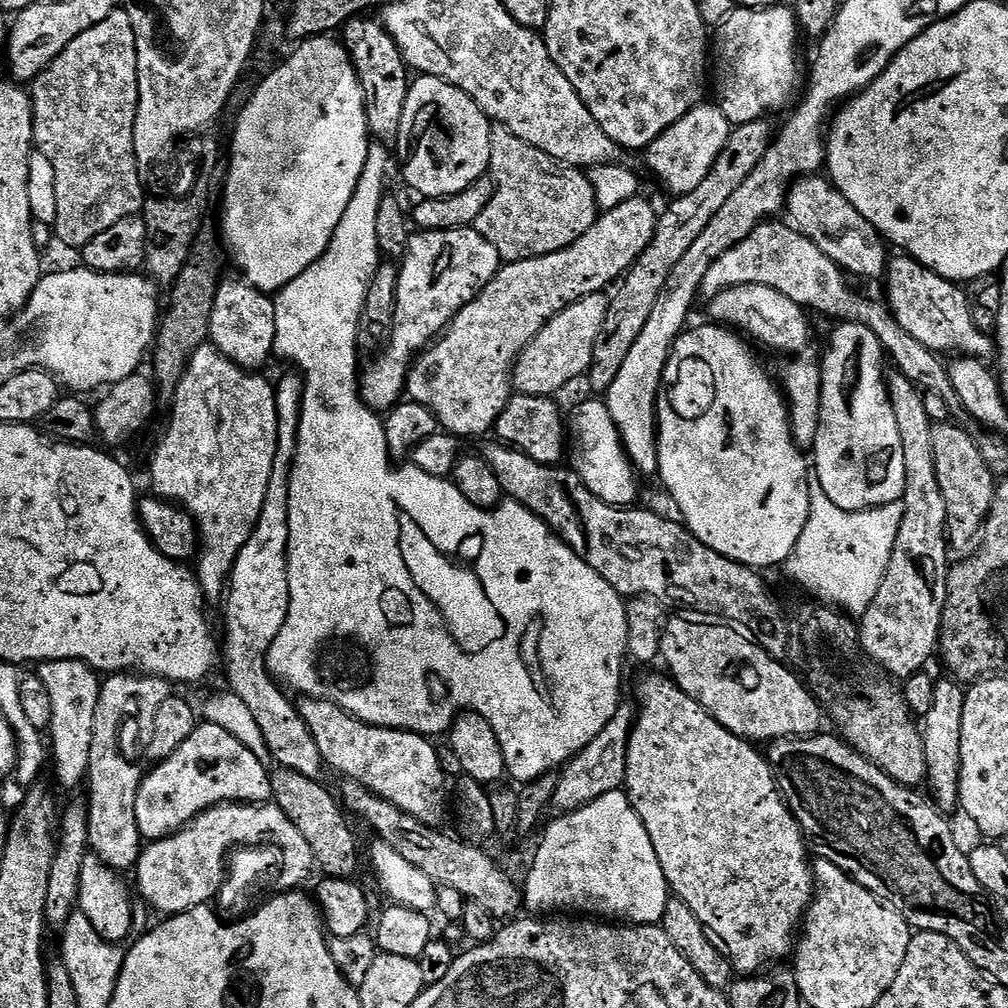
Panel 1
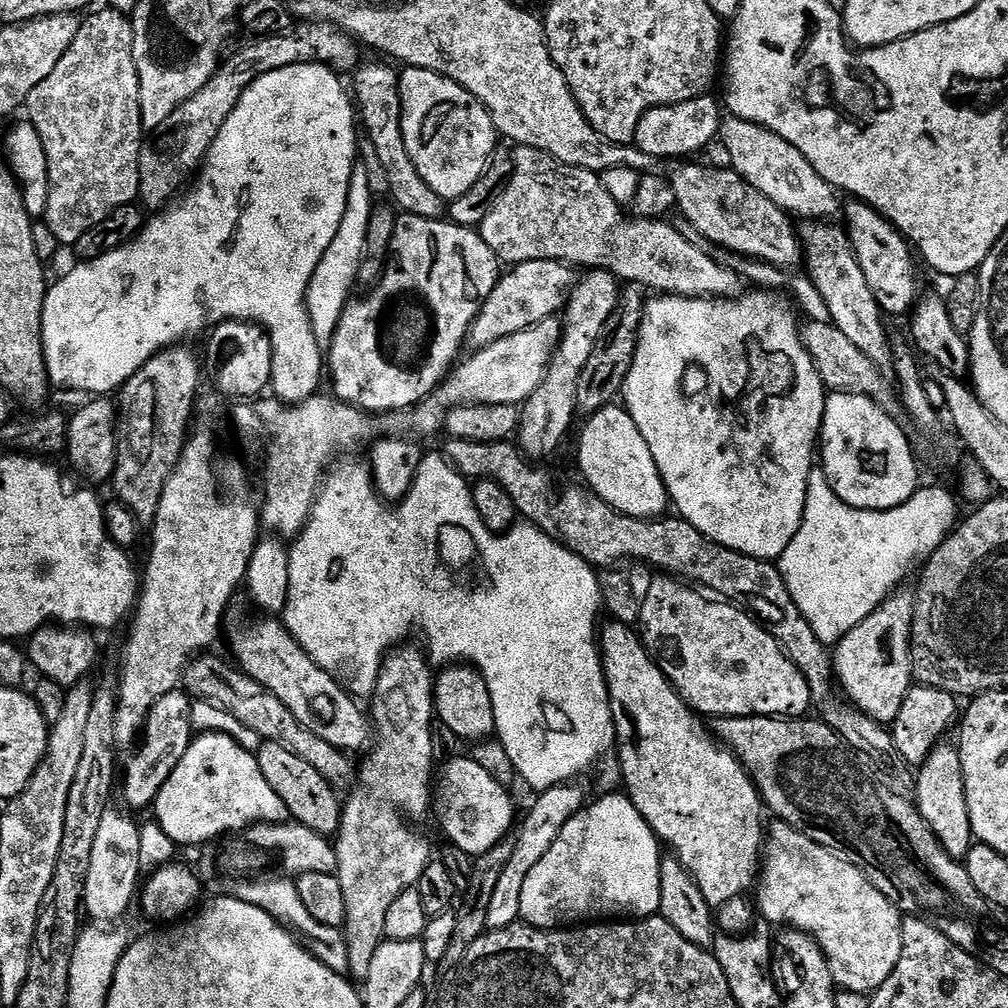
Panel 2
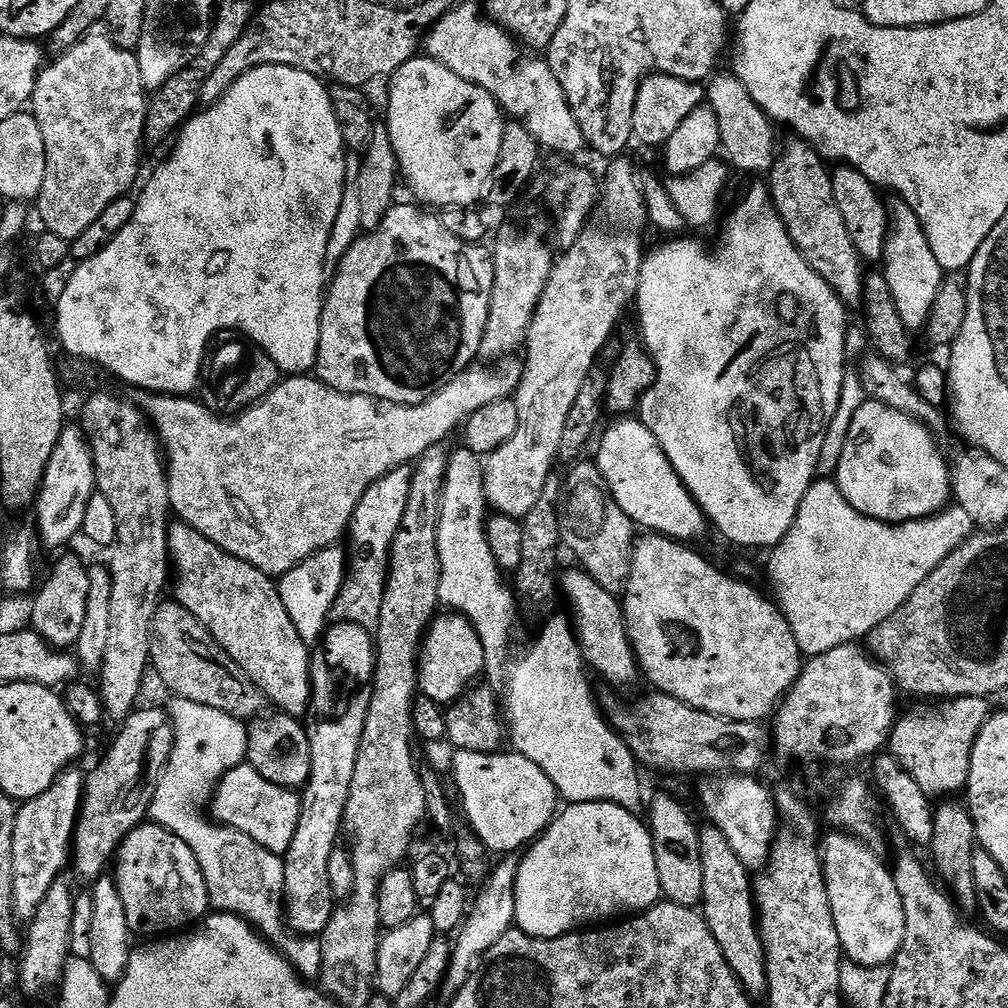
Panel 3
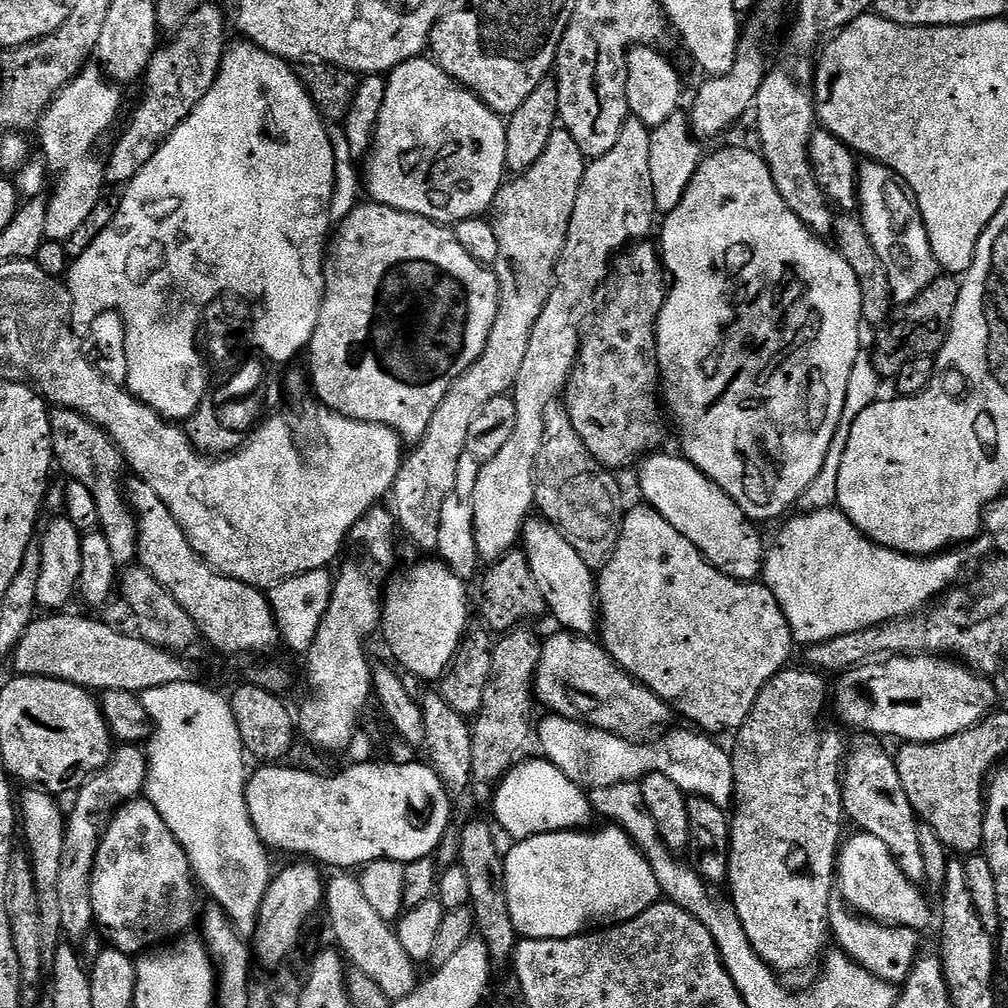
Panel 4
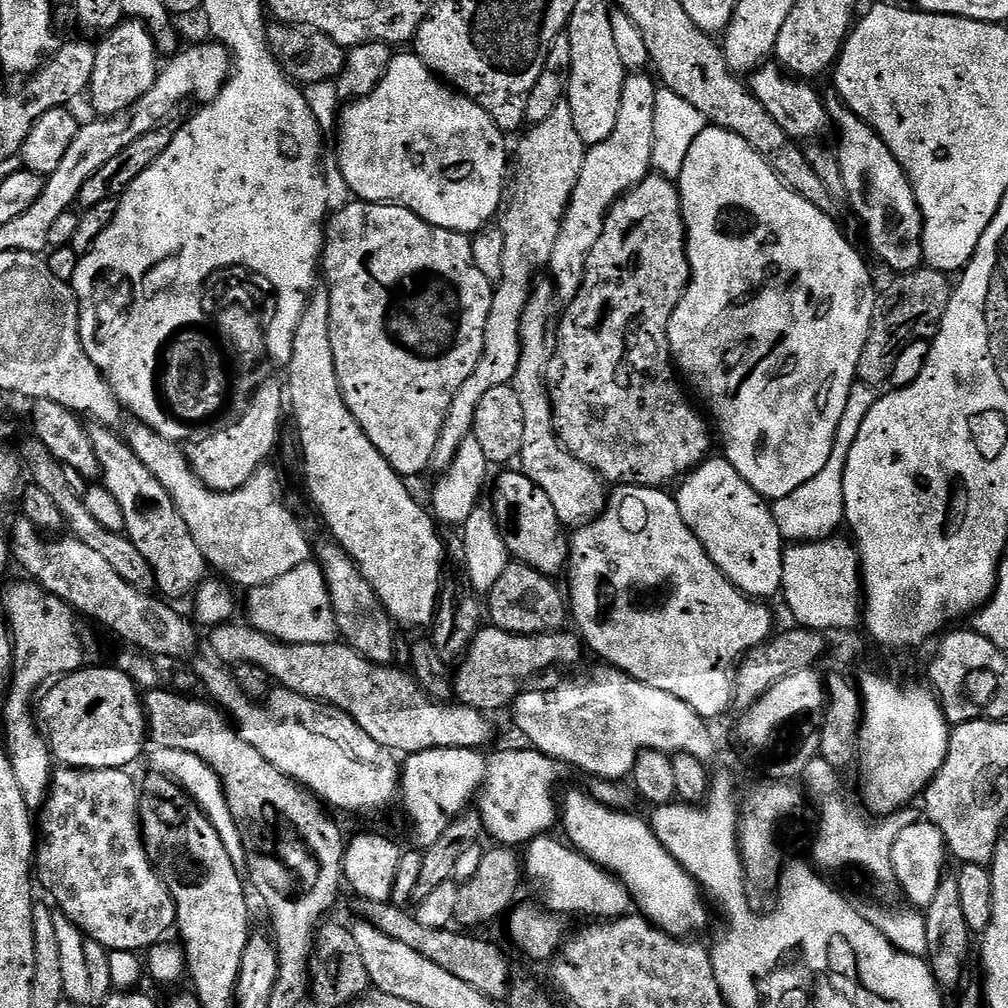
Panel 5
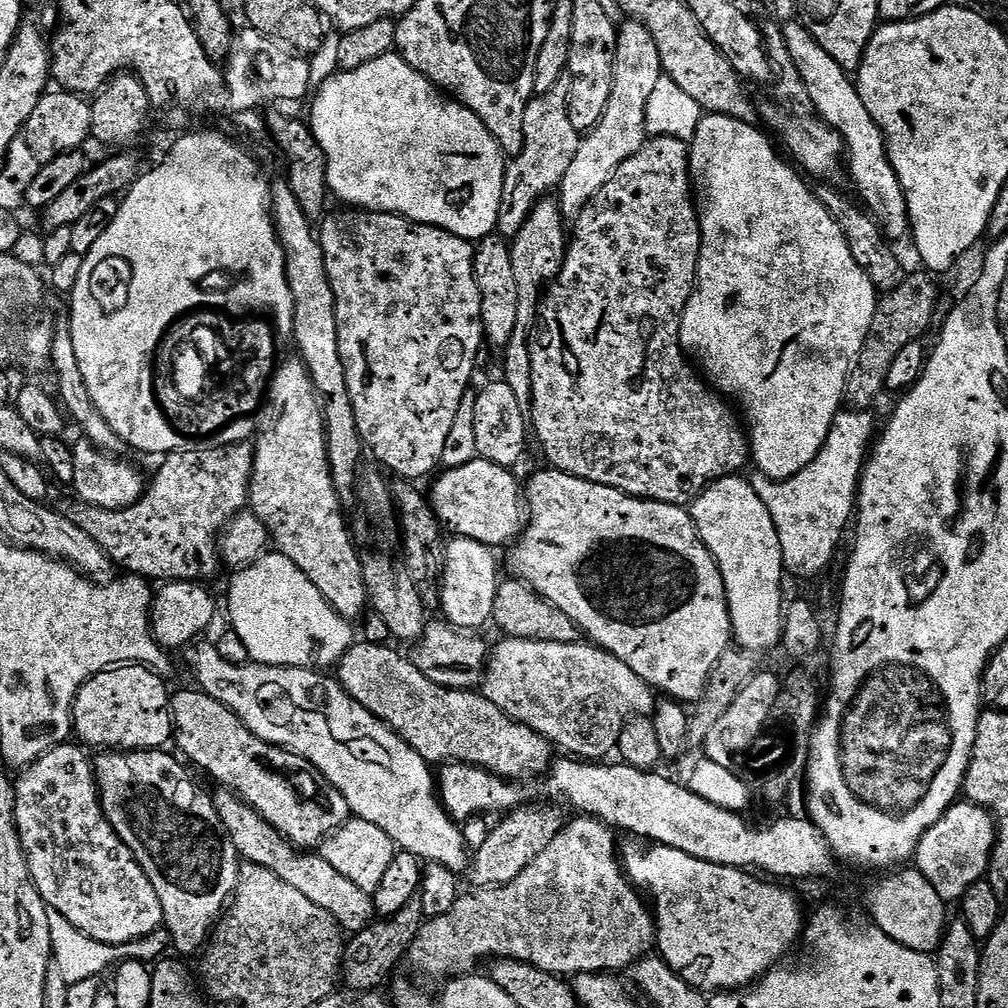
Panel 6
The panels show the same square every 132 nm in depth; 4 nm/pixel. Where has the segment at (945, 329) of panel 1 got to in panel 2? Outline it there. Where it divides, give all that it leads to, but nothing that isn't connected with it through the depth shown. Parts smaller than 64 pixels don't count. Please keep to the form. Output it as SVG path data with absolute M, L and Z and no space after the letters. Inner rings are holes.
M855 198L843 205L842 227L854 246L858 266L862 266L862 275L865 276L866 283L874 294L874 302L878 302L881 312L889 317L907 317L920 299L922 289L920 280L916 277L917 261L914 259L913 249L903 234L881 212Z

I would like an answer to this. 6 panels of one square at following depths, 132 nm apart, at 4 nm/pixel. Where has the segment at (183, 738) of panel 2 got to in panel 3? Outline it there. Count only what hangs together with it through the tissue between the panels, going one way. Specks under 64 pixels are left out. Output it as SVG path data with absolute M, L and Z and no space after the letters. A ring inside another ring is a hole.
M137 707L136 711L124 721L116 741L108 748L108 753L100 760L100 765L87 773L84 782L84 800L80 803L80 817L76 819L76 830L72 834L70 849L70 868L82 879L95 882L109 871L114 857L120 850L120 843L140 824L145 823L152 807L152 799L164 773L164 767L172 753L176 735L172 729L172 718L160 708Z

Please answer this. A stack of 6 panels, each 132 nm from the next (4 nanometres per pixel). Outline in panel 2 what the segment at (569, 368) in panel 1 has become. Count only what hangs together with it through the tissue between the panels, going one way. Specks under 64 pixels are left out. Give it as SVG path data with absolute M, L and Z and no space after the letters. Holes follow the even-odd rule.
M556 316L546 318L526 330L518 330L498 342L475 349L468 361L457 363L444 383L417 404L402 412L393 412L383 417L387 431L392 434L415 434L417 437L432 436L445 427L450 409L466 404L511 404L523 405L542 386L556 348L560 345L562 324Z

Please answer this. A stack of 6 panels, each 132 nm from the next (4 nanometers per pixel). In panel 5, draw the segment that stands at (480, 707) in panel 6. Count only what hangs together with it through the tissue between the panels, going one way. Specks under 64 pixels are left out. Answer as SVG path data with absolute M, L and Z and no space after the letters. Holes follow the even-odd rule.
M229 622L213 627L207 634L208 644L217 661L224 666L249 664L258 666L267 674L269 681L275 682L279 687L300 694L311 700L318 700L321 704L333 704L338 710L345 712L380 748L387 748L393 754L411 754L425 752L431 748L475 748L483 749L484 743L492 736L492 724L485 713L467 708L464 703L437 702L424 695L407 671L399 672L396 666L381 666L372 664L362 658L343 642L330 644L283 644L259 632L247 622Z

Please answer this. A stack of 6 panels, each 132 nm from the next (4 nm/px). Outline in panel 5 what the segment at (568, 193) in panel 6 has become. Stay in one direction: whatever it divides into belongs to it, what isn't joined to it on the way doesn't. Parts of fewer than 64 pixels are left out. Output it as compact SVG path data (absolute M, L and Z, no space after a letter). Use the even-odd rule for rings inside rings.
M643 71L625 75L622 86L622 102L618 106L618 122L614 122L614 130L606 142L598 142L591 145L584 153L582 162L582 174L578 174L578 182L574 186L574 192L568 202L568 209L562 218L562 226L558 230L558 238L554 241L554 250L550 254L546 268L550 273L550 279L556 289L557 297L561 301L573 300L578 294L580 283L584 280L584 264L588 261L588 255L594 250L594 242L602 234L604 219L608 217L608 211L612 209L615 200L619 200L634 186L638 186L653 171L652 151L654 150L654 102L658 84L651 75Z

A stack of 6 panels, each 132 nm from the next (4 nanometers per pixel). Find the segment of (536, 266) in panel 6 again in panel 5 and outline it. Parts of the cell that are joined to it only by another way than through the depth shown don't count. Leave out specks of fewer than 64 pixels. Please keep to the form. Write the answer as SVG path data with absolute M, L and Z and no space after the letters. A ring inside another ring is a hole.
M540 278L533 283L526 310L522 310L521 354L518 358L518 370L511 382L522 406L522 450L518 464L524 475L530 478L530 482L537 484L546 493L546 498L554 502L554 510L561 525L579 526L590 523L604 512L609 493L604 492L606 484L602 477L592 468L578 462L578 458L567 452L556 437L556 427L552 422L552 399L548 397L546 383L546 365L550 360L550 329L554 324L552 303L557 303L557 300L551 279Z

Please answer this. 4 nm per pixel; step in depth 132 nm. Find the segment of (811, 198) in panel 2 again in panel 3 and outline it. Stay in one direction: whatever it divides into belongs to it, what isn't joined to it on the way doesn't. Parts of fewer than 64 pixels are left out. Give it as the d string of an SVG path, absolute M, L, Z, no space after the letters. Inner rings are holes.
M716 74L706 84L706 104L714 110L718 118L718 134L723 155L728 155L727 163L740 172L767 173L778 155L776 132L773 121L746 94L746 86L735 74ZM773 128L773 129L772 129Z

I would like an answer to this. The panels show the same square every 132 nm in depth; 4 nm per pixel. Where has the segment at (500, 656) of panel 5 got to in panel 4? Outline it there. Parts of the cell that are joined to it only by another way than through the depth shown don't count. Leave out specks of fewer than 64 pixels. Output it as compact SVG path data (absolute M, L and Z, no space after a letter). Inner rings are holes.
M556 630L542 645L543 652L535 676L534 696L539 703L541 700L548 710L582 720L594 728L613 732L623 740L637 742L651 737L648 736L651 732L659 733L669 727L668 719L674 716L669 701L655 696L645 684L635 680L606 651L603 643L586 636L578 636L575 632Z

